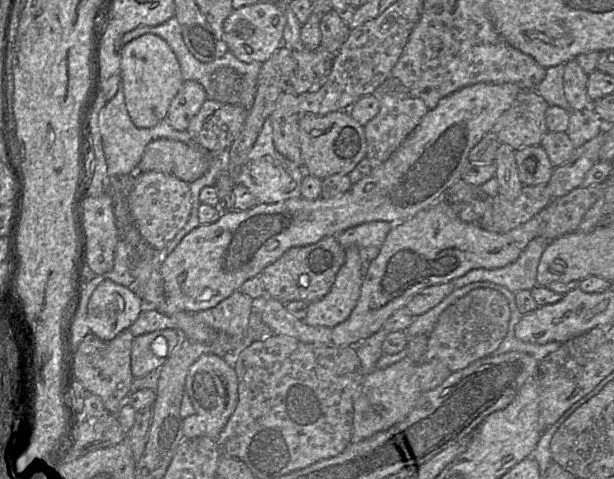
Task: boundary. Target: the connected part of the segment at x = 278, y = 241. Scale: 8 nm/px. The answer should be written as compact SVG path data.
M476 83L442 98L383 164L352 184L349 190L331 199L309 200L295 197L273 204L257 204L244 211L222 211L216 222L199 224L160 260L159 269L166 302L186 312L204 311L239 290L246 280L259 275L265 267L292 247L310 245L324 237L336 236L346 229L369 222L386 221L394 225L437 204L444 199L447 190L461 179L471 163L470 151L487 133L493 132L499 117L510 108L522 91L524 90L515 83Z

